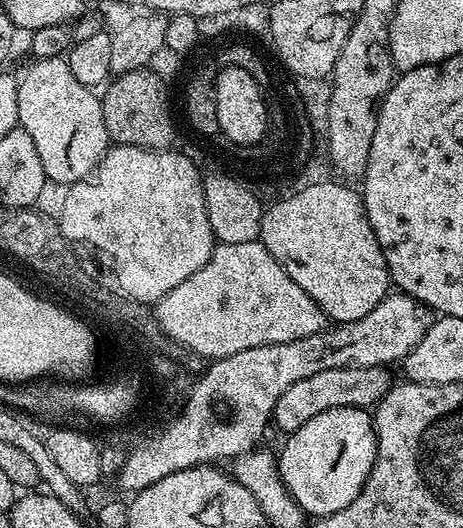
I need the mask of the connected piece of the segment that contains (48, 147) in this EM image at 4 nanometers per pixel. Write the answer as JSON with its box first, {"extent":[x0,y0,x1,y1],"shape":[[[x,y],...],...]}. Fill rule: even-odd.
{"extent":[18,58,109,184],"shape":[[[66,58],[35,59],[32,64],[24,75],[18,76],[19,127],[33,137],[41,165],[52,184],[76,183],[87,178],[109,150],[103,104],[92,88],[73,77]]]}

